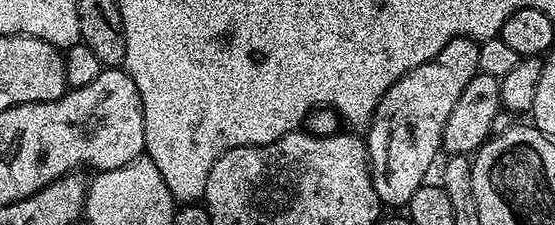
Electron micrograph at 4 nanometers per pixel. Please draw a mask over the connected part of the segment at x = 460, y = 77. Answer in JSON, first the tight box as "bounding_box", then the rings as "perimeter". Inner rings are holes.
{"bounding_box":[365,37,479,206],"perimeter":[[[454,37],[445,43],[433,60],[409,71],[397,79],[389,91],[385,91],[365,129],[371,182],[380,202],[386,206],[406,206],[412,195],[428,180],[427,172],[443,148],[443,132],[449,111],[453,111],[457,99],[461,99],[461,91],[469,87],[469,79],[478,72],[479,45],[470,37]],[[383,125],[387,125],[387,141],[383,138]]]}

